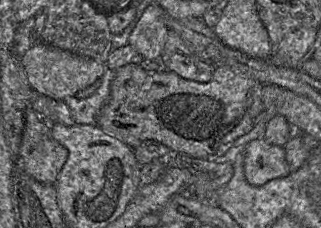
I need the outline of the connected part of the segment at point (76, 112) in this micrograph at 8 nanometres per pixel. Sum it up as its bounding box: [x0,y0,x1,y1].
[62,68,115,125]

